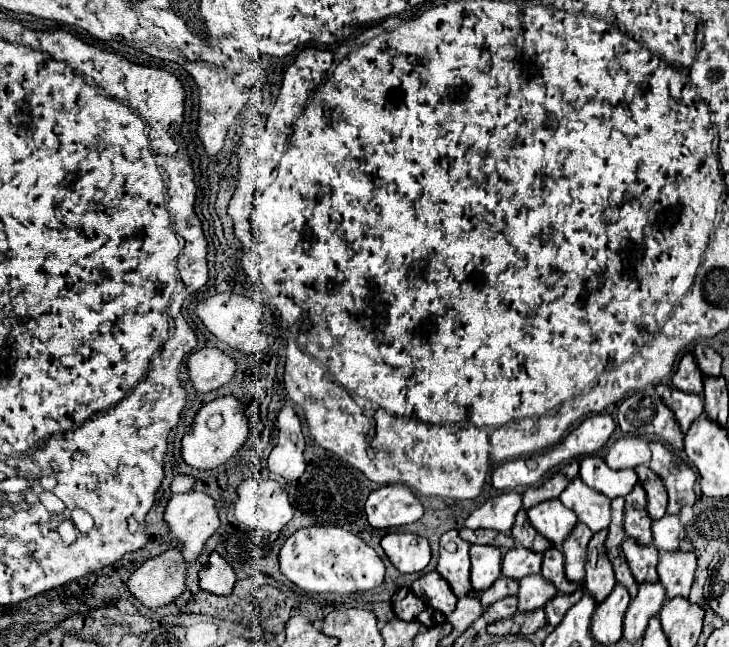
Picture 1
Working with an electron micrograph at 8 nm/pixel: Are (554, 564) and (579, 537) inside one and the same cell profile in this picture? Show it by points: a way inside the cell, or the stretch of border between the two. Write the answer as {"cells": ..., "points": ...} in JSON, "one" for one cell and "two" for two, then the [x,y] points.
{"cells":"two","points":[[560,548],[564,553],[565,573],[568,577],[568,580],[571,580],[573,583],[582,583],[584,581]]}

